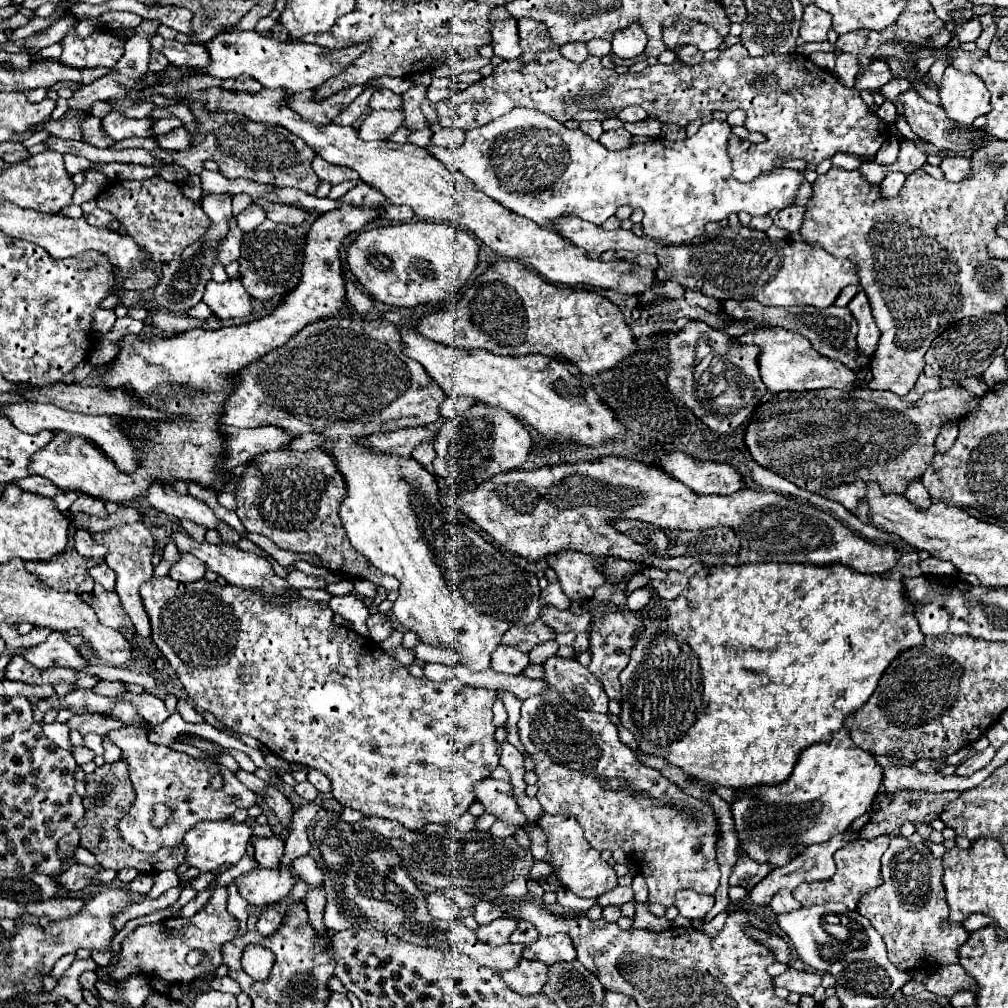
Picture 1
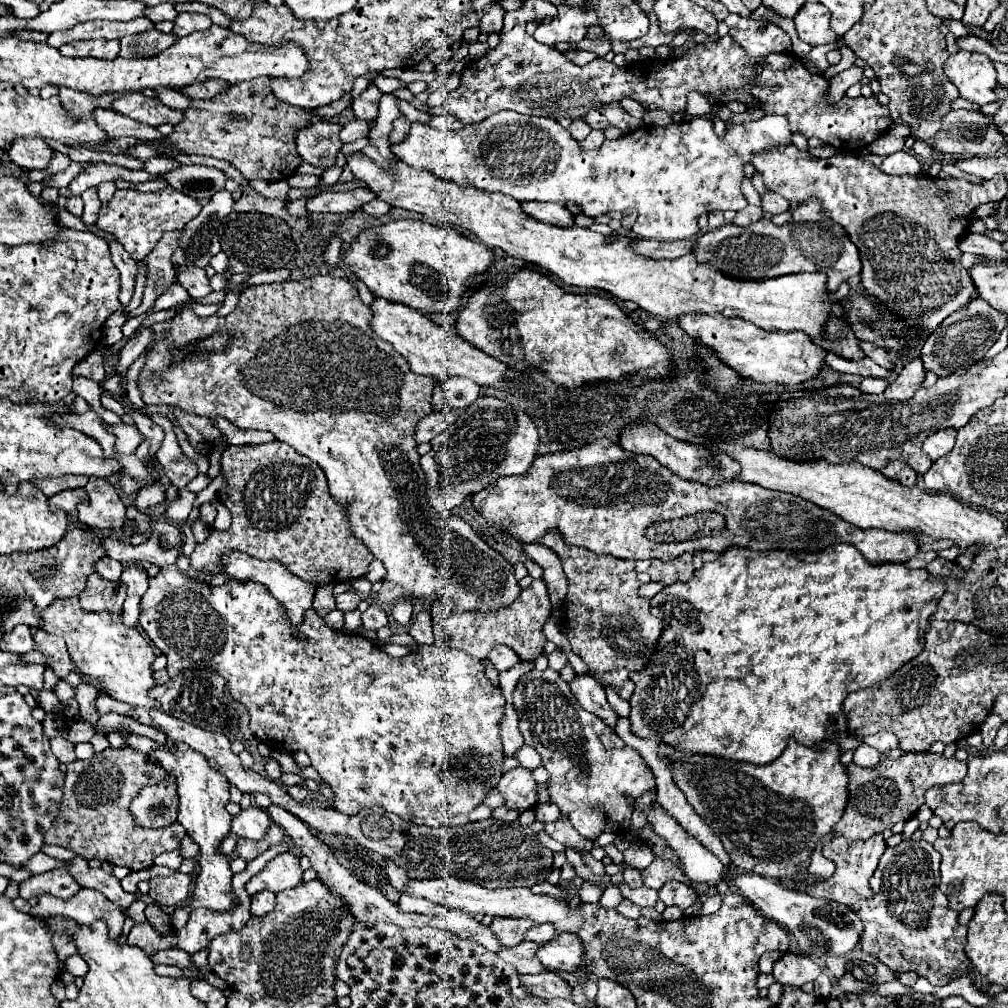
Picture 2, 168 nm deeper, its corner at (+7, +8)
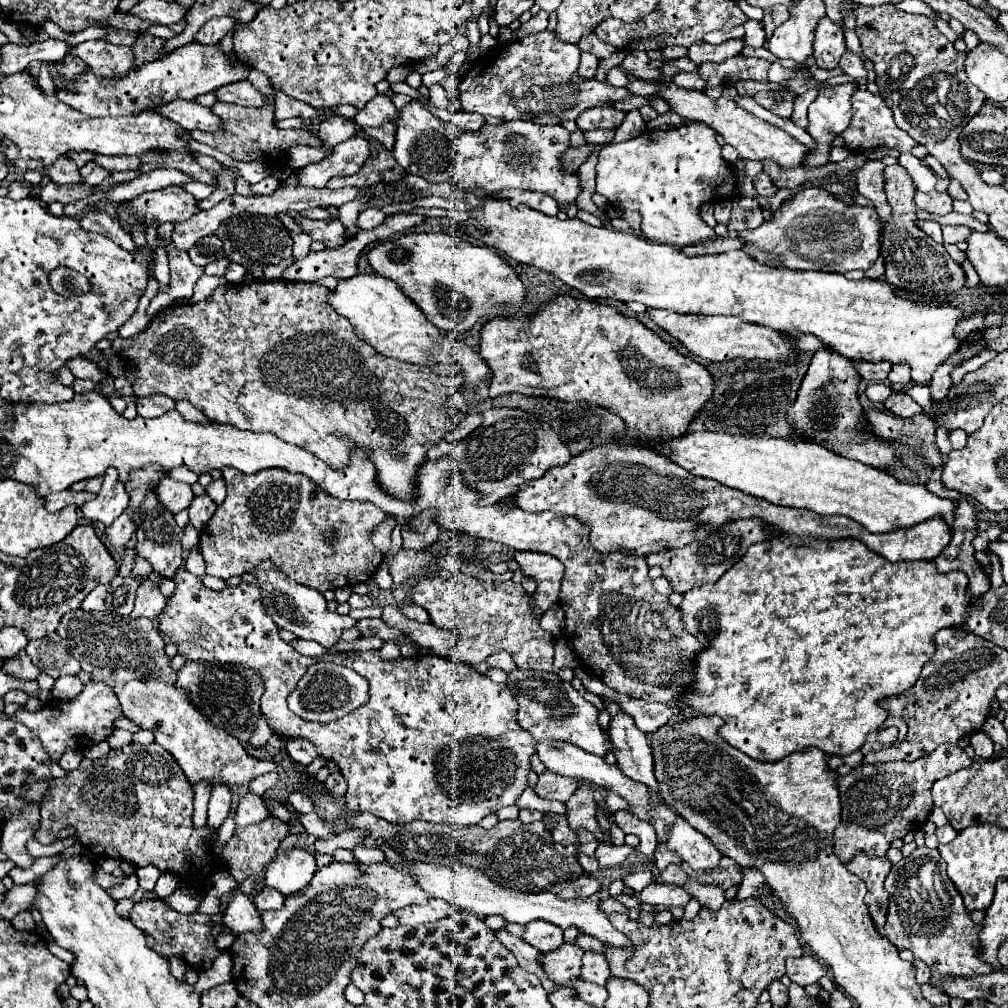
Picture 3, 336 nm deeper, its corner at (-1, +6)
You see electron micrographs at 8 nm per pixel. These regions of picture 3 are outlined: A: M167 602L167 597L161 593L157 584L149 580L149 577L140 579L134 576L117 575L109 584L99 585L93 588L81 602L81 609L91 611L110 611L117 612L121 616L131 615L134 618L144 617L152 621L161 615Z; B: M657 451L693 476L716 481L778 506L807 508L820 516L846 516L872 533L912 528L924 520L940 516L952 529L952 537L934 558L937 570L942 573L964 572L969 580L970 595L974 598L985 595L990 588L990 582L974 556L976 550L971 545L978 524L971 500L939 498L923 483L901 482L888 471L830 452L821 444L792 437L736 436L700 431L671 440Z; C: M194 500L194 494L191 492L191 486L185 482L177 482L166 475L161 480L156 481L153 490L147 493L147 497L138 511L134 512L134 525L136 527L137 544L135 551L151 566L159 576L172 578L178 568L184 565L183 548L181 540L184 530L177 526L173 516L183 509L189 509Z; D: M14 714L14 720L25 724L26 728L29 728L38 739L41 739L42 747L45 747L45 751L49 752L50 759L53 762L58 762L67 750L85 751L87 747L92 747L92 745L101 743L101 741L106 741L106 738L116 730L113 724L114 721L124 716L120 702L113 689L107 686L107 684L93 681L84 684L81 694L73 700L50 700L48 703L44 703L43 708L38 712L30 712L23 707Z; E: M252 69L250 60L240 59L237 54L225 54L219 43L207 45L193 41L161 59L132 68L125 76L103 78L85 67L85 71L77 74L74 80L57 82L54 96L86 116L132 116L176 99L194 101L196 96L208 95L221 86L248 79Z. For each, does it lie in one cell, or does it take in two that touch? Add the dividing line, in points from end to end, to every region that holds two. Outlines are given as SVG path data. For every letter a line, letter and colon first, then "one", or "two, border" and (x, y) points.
A: two, border (141, 579), (135, 590), (130, 614)
B: two, border (957, 501), (955, 515), (952, 529)
C: two, border (153, 490), (155, 498), (174, 514)
D: one
E: one

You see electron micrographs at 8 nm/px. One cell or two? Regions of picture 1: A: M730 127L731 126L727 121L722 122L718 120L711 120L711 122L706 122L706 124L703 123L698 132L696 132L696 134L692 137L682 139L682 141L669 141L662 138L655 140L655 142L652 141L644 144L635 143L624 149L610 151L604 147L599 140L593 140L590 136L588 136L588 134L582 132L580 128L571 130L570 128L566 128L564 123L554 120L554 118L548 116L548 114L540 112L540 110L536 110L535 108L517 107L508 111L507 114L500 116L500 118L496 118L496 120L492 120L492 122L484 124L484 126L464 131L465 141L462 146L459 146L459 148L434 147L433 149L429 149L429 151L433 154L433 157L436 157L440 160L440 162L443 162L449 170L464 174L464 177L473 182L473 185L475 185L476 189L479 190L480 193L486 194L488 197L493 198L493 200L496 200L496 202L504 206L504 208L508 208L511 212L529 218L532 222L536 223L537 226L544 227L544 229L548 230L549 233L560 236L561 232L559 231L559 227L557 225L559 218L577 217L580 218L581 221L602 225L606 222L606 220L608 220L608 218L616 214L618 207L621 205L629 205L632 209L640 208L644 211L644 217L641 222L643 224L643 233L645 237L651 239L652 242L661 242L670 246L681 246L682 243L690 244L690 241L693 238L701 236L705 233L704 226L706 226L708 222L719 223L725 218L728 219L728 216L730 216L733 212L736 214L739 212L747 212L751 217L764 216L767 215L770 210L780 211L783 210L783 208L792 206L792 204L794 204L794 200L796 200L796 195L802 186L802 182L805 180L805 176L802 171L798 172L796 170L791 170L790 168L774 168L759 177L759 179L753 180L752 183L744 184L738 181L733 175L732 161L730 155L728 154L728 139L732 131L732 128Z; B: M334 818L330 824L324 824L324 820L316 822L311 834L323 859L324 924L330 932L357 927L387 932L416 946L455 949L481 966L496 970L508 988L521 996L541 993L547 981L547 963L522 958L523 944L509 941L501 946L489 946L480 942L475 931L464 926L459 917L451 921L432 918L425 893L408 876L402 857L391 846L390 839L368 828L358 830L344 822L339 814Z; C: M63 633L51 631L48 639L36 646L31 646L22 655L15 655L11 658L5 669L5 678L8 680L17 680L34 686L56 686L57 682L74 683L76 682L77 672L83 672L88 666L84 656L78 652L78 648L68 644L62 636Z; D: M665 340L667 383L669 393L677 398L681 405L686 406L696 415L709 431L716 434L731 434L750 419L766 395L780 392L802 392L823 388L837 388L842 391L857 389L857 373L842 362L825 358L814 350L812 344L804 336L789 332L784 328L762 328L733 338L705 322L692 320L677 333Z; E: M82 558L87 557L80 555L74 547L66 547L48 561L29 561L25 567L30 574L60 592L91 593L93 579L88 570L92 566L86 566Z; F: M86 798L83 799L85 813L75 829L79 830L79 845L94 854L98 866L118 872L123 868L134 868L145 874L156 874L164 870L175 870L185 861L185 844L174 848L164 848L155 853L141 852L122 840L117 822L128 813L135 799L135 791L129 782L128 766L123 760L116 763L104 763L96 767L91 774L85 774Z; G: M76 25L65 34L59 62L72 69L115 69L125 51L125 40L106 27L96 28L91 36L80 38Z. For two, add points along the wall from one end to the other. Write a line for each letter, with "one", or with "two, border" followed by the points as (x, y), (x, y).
A: one
B: two, border (521, 957), (509, 969), (497, 971)
C: two, border (22, 656), (43, 669), (71, 668), (77, 671)
D: two, border (737, 339), (740, 343), (755, 344), (759, 348), (757, 366), (761, 381), (770, 391)
E: one
F: one
G: one

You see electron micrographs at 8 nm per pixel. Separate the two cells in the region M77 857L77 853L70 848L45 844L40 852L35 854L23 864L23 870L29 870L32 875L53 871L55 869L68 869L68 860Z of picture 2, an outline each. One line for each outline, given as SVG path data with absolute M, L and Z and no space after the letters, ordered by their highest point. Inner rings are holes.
M45 844L41 846L41 852L47 854L49 857L55 858L56 860L68 861L72 858L77 857L77 853L70 848L65 848L62 846L57 846L57 844Z
M38 852L23 864L23 870L29 870L32 875L53 871L55 869L68 869L68 861L56 860L44 852Z

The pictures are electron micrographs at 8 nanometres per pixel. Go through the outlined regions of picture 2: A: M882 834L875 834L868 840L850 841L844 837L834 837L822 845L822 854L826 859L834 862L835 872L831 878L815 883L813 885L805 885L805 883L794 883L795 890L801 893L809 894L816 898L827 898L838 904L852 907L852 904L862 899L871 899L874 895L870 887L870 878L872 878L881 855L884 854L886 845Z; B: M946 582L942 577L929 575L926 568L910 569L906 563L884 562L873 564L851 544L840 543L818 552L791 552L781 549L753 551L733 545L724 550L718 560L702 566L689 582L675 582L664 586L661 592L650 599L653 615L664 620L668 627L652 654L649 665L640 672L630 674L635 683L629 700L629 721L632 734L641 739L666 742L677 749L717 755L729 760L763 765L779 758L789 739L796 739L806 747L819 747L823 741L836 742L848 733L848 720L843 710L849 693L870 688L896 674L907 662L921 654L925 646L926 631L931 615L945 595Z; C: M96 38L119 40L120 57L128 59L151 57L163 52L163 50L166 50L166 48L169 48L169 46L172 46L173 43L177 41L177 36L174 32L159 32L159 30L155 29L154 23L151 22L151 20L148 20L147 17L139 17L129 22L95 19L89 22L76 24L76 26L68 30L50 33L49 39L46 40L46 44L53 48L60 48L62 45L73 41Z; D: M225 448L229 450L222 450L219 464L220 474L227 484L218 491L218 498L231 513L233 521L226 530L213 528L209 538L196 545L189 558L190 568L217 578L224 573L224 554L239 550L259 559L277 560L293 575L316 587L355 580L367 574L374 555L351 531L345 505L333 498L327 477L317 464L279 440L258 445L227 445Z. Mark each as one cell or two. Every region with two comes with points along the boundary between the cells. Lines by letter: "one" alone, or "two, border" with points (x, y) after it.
A: one
B: one
C: two, border (154, 29), (144, 29), (136, 33), (128, 33), (119, 40)
D: one

